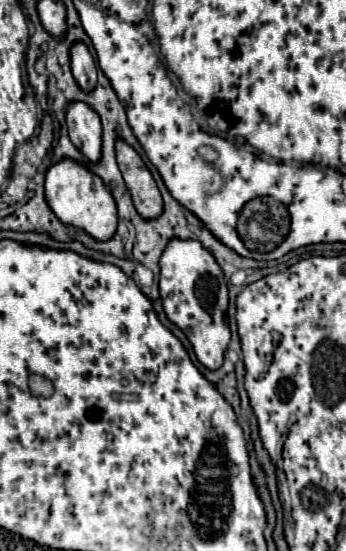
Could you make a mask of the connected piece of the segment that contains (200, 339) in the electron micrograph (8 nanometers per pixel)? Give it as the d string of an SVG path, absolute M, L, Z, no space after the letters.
M191 239L169 241L169 245L161 255L159 265L161 265L159 293L167 319L185 333L201 365L205 365L211 371L219 369L223 365L223 353L231 339L231 331L225 321L229 295L221 267L217 265L215 257L207 249L203 249L199 241Z

